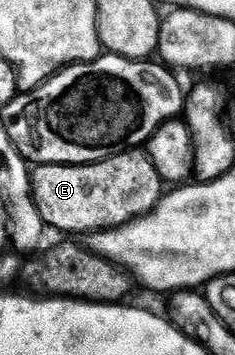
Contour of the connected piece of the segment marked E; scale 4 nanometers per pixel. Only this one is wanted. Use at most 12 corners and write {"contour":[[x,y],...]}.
{"contour":[[144,149],[34,165],[46,227],[92,236],[149,214],[163,183]]}

